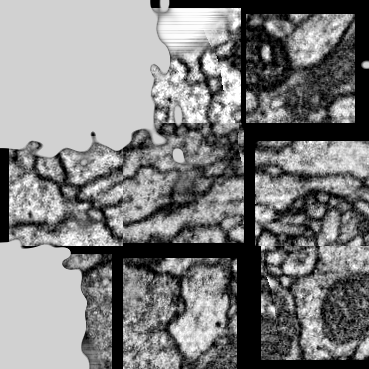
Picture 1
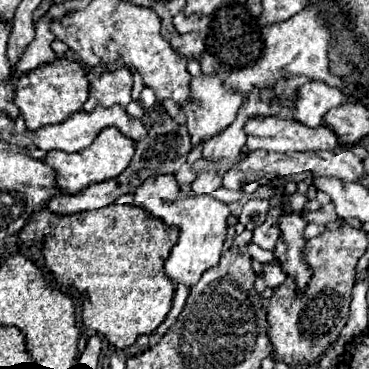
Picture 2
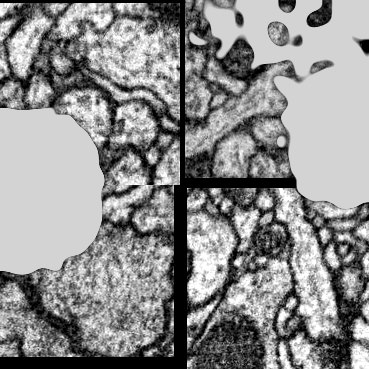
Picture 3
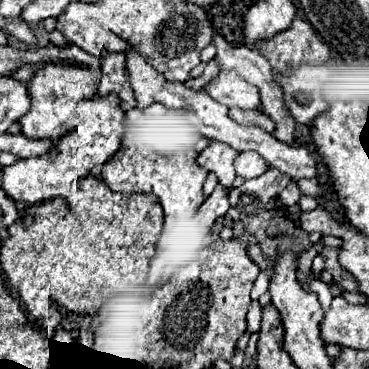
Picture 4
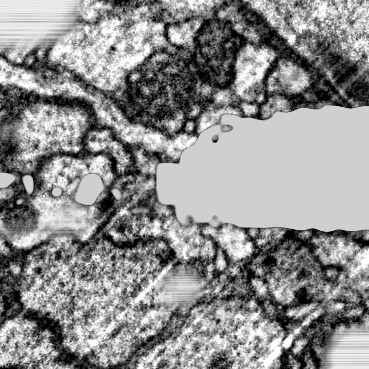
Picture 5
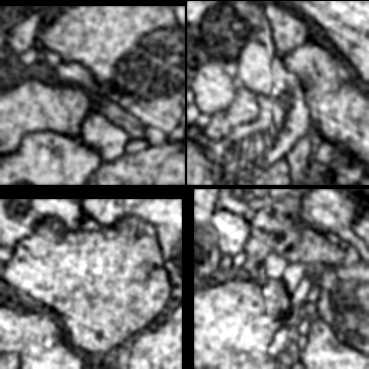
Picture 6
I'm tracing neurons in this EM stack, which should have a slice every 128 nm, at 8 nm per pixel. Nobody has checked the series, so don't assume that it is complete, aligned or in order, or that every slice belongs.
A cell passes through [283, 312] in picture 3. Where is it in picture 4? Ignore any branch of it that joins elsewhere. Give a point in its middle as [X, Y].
[254, 313]

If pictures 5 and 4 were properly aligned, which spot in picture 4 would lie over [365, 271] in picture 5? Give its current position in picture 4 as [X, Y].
[342, 248]

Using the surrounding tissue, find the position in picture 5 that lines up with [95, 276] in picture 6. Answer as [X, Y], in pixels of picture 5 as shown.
[99, 287]

